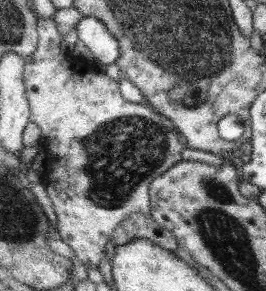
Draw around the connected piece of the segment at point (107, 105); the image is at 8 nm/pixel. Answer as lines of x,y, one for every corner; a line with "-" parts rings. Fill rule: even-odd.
54,18
51,19
38,19
38,47
36,51
31,55
31,63
25,64
24,69
24,81
25,89
27,89
29,103
31,104
31,119
30,121
35,123
37,127
41,130
40,135
40,148
43,148
47,152
47,158
45,160
45,173
43,184
47,193
55,207
55,215
57,215
57,221
59,226
59,233
61,239
67,243
73,249
76,255
76,259
83,262
86,269
97,269
101,262
103,255
105,254
105,245
107,241
110,240
113,230
123,222
123,220
129,218
131,214
139,212
141,214
149,214
152,209
152,199
149,195
151,190
152,182
157,179
161,174
165,174
165,171
171,169
176,163
181,161
203,161
203,163
209,163
213,166
220,166
221,164
228,161
224,157
219,157
219,155
213,155
207,151
199,151
187,147
179,141
179,133
175,137
175,131
173,131
173,125
171,121
159,113
155,113
153,109
149,107
143,107
143,105
135,105
135,103
129,103
128,100
124,98
122,93
119,93
117,89
117,81
113,85
113,79
109,79
107,74
101,75
97,69
91,69
91,75
89,75
89,69
83,69
83,65
77,63
77,59
69,59
67,53
63,53
61,49
61,43
63,43
63,37
57,29
57,23
55,23

